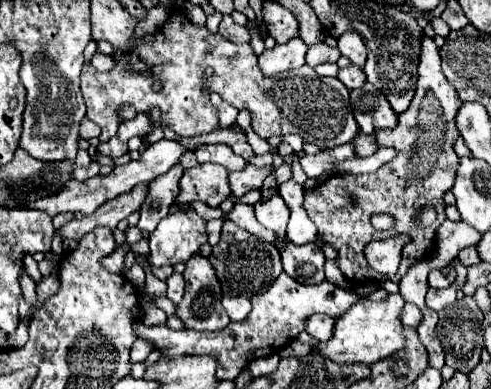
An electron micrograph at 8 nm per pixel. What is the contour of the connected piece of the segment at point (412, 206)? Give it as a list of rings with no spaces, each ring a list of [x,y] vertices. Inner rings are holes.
[[[423,37],[419,79],[409,109],[399,115],[399,123],[395,129],[379,129],[377,133],[373,133],[377,147],[391,147],[397,151],[397,157],[379,167],[375,173],[329,177],[315,189],[305,191],[305,211],[309,213],[309,219],[317,225],[317,231],[323,237],[323,241],[337,249],[335,263],[349,281],[381,283],[383,279],[391,279],[399,283],[399,279],[407,273],[411,265],[433,255],[435,233],[447,219],[443,195],[453,187],[453,177],[457,175],[459,165],[459,157],[453,151],[453,143],[459,137],[455,115],[457,109],[461,109],[461,105],[463,101],[457,97],[457,91],[453,89],[453,85],[449,85],[441,71],[441,57],[437,45],[431,37]],[[351,195],[357,199],[357,205],[351,205]],[[423,205],[433,205],[437,209],[437,221],[427,229],[419,229],[415,225],[415,215]],[[373,213],[387,213],[395,217],[395,225],[387,231],[377,231],[369,221]],[[397,233],[409,233],[411,243],[403,247],[403,261],[399,265],[397,275],[385,277],[383,273],[377,273],[369,267],[363,249],[369,241],[387,239]]]

